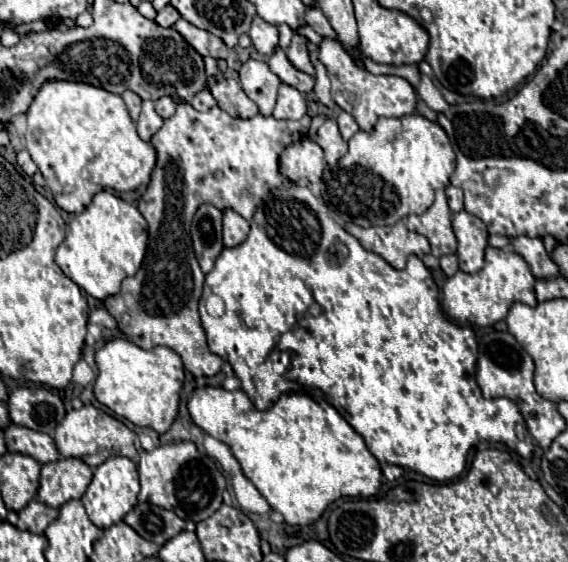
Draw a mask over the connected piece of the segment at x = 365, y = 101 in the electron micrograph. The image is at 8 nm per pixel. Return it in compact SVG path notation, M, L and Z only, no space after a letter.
M323 38L319 44L319 60L327 68L327 76L331 80L331 96L337 106L349 112L361 130L371 130L381 116L405 116L415 112L417 92L415 88L399 76L375 76L365 68L359 68L349 52L337 42Z

